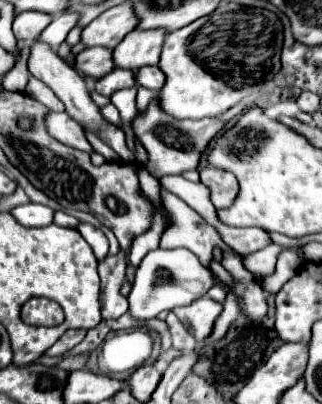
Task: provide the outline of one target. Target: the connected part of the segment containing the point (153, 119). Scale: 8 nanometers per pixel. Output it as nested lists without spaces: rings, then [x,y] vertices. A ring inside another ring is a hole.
[[[158,96],[148,104],[148,108],[140,114],[136,114],[132,122],[134,136],[138,142],[146,148],[148,152],[148,164],[146,170],[160,178],[166,174],[182,174],[186,170],[196,170],[202,152],[208,148],[210,140],[226,128],[226,122],[216,116],[216,118],[204,118],[204,120],[176,120],[174,116],[168,116],[158,102]]]

